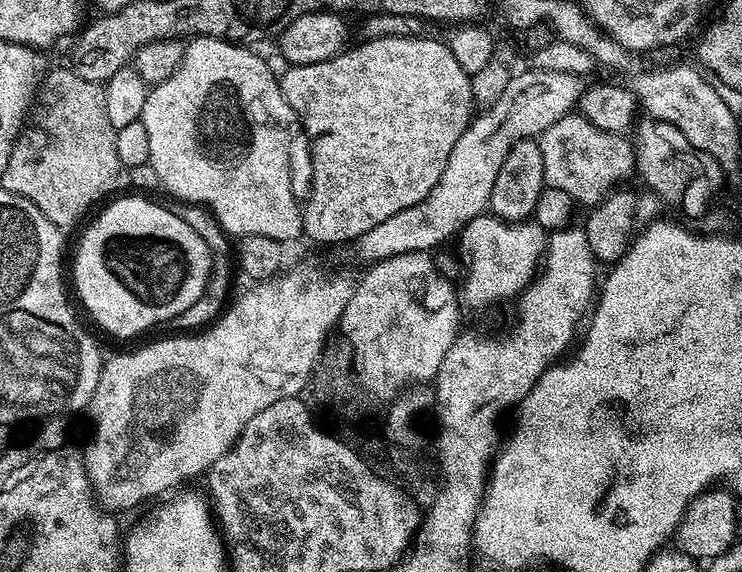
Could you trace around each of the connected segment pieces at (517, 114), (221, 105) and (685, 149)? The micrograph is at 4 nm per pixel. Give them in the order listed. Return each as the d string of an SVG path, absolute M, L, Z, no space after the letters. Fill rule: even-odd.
M517 71L510 86L502 90L502 98L487 105L481 111L484 113L481 116L479 113L469 123L462 138L454 142L454 150L450 150L450 158L446 162L446 170L442 170L438 178L438 186L434 186L418 206L398 210L398 214L386 218L386 222L374 226L374 230L366 230L366 234L354 241L358 259L371 266L395 255L431 253L432 248L463 232L476 216L485 215L494 190L494 178L498 178L498 170L502 170L502 162L506 154L510 154L510 146L519 140L539 138L546 129L554 126L554 122L558 122L558 118L569 115L579 105L580 95L586 87L585 81L574 73L531 71Z
M197 36L185 43L184 57L178 70L174 70L174 74L170 74L170 78L166 78L166 82L155 85L148 93L146 106L142 106L142 114L139 119L146 126L146 134L150 141L148 164L156 171L156 176L164 183L166 191L173 192L180 200L189 200L192 204L205 204L216 215L217 222L230 235L236 236L235 238L262 234L266 238L291 242L291 240L301 239L304 231L302 208L299 203L296 205L296 196L292 193L292 124L294 125L294 113L290 102L286 102L280 89L279 79L270 70L267 59L263 55L260 57L258 53L251 52L252 50L251 47L242 44L231 44L209 36Z
M644 116L633 127L632 141L636 172L646 182L645 187L661 198L663 203L679 205L700 166L693 154L694 149L686 141L686 136L670 123Z

